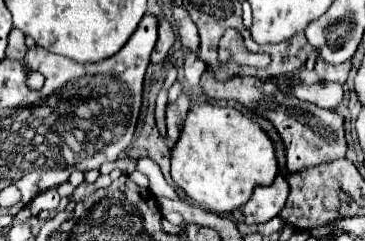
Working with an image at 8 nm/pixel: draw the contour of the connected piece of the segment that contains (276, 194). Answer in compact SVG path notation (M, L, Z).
M277 175L275 183L269 187L257 187L253 191L253 199L247 201L247 205L241 207L245 213L245 223L255 225L255 223L267 223L279 211L283 209L285 201L289 195L289 185L283 175Z

